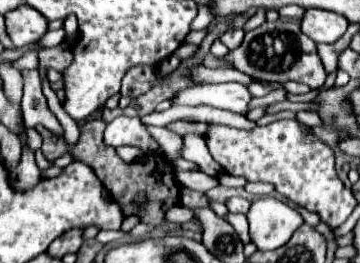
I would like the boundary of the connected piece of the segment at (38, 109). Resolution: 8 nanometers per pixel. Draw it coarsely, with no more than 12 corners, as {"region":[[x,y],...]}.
{"region":[[21,71],[25,123],[61,137],[63,127],[41,93],[39,71]]}

